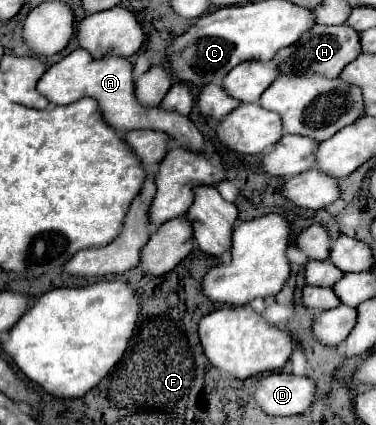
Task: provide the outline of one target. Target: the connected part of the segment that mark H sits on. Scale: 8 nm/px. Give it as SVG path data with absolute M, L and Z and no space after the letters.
M316 24L310 30L306 30L298 42L278 50L274 56L274 62L280 74L306 74L308 70L310 74L322 74L326 78L336 78L340 70L360 54L358 42L360 42L358 32L348 28L346 24L340 24L340 26L318 26Z

